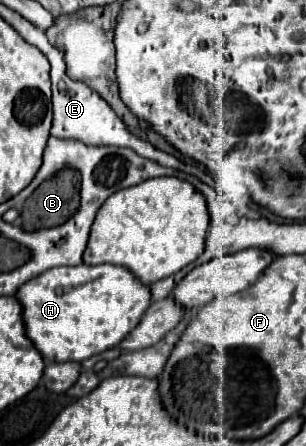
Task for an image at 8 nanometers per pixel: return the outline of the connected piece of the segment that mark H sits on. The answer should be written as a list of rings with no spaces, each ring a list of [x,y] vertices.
[[[78,264],[78,266],[58,266],[42,276],[36,276],[34,280],[26,282],[16,298],[20,300],[24,308],[24,320],[26,320],[26,334],[38,348],[38,352],[44,356],[46,364],[50,362],[84,362],[92,358],[94,354],[100,354],[108,348],[118,346],[134,326],[142,320],[142,312],[148,310],[152,304],[152,292],[150,288],[134,278],[134,274],[116,264],[98,264],[98,266],[88,266],[88,264]]]

